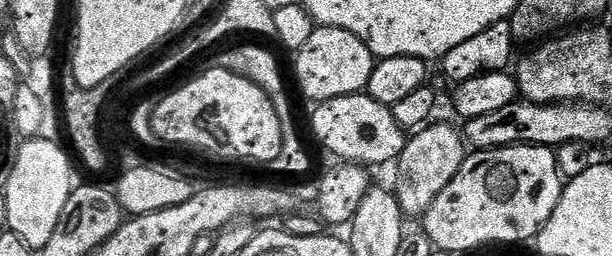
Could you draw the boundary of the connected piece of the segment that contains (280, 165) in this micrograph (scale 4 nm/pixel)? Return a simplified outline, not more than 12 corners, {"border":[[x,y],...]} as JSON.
{"border":[[235,46],[220,56],[228,70],[261,88],[281,120],[279,174],[307,174],[283,70],[263,46]]}

